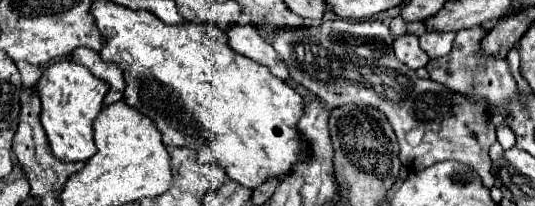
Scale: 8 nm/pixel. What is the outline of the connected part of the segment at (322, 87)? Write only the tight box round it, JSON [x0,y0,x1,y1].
[266,19,497,189]

